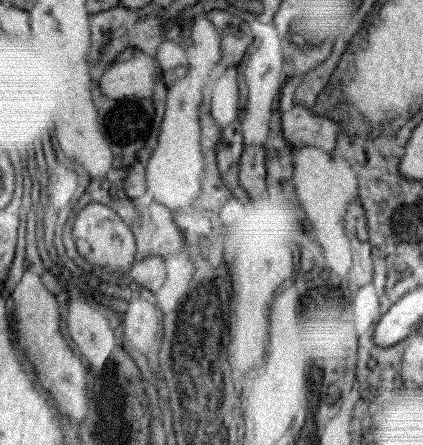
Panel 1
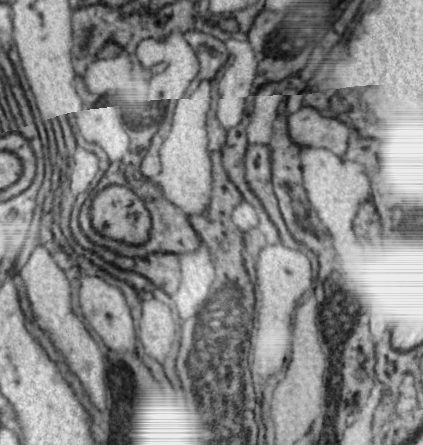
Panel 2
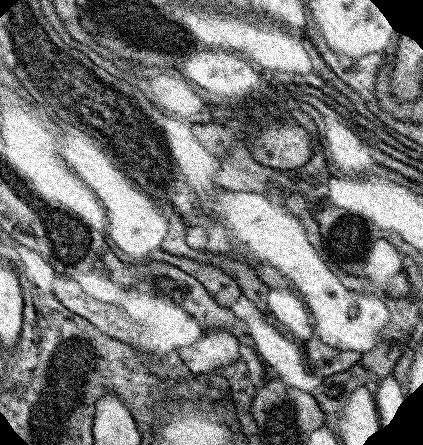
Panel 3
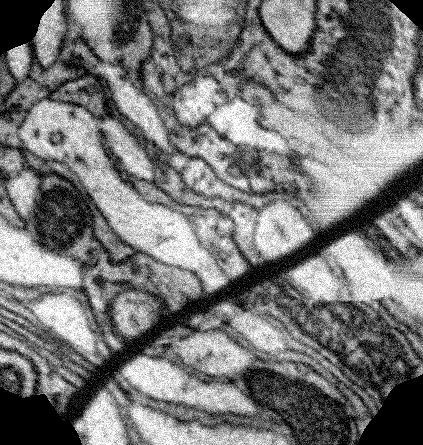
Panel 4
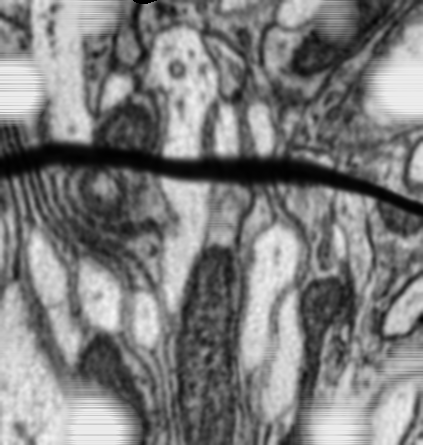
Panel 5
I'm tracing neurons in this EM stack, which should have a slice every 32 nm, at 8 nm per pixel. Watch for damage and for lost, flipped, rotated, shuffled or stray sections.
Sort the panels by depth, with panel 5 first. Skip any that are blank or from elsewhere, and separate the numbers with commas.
5, 4, 3, 2, 1

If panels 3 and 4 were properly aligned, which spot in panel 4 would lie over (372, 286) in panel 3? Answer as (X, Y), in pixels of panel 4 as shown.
(36, 162)

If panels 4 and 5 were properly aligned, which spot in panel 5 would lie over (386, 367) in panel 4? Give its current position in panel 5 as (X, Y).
(208, 430)

